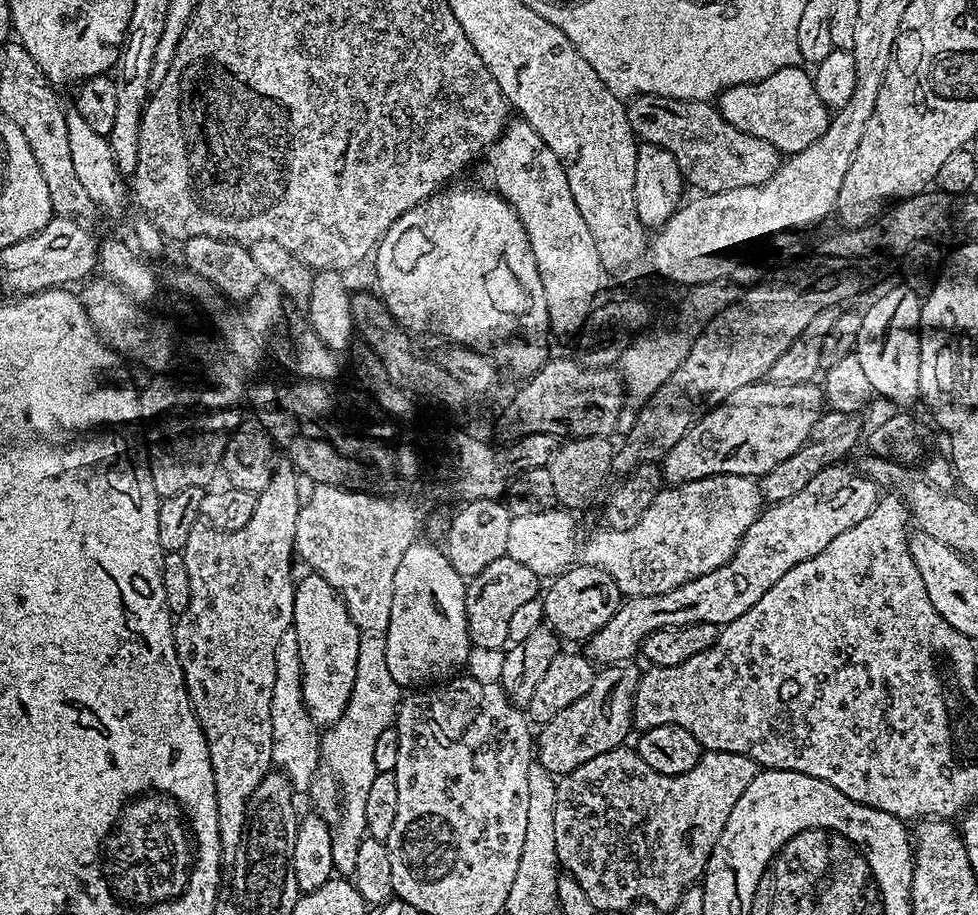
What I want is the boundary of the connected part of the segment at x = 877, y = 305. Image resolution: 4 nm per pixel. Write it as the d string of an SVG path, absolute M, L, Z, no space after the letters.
M911 287L884 292L869 308L863 309L862 330L858 330L855 356L862 362L873 393L896 404L920 400L920 305L921 297Z

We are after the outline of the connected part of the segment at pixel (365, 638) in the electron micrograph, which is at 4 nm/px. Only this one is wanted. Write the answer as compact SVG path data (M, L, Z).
M380 634L361 635L358 646L358 674L350 702L337 724L331 725L320 738L320 758L323 767L335 777L340 787L342 811L340 825L332 834L334 866L340 874L351 874L358 858L358 846L366 839L366 797L376 777L374 745L382 730L393 727L402 699L402 689L394 682L390 666L386 666L386 642Z

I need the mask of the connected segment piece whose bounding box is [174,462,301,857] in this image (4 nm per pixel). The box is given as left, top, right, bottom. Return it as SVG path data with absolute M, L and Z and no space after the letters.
M285 462L279 465L277 471L272 474L270 486L266 486L264 492L259 493L258 503L254 510L254 518L246 522L246 526L236 531L218 531L201 522L190 530L190 539L184 547L184 561L186 570L190 574L190 606L182 613L174 624L176 637L176 653L178 662L182 666L184 685L188 691L188 697L192 708L196 711L196 717L200 719L200 725L204 731L204 737L210 750L210 762L214 770L214 786L218 798L218 834L220 835L220 851L225 857L235 857L241 851L246 840L248 827L248 810L252 803L252 795L262 778L273 767L272 762L272 723L270 722L270 702L274 698L274 678L276 677L276 651L282 642L282 634L286 634L292 627L292 615L294 614L294 598L296 597L297 581L292 580L292 560L296 550L296 531L298 530L298 514L300 513L300 499L298 498L298 472L291 463Z

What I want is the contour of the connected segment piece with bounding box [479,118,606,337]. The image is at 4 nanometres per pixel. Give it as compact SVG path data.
M516 118L504 135L483 153L479 164L479 183L498 193L515 210L530 238L546 294L551 335L572 336L579 328L581 331L598 304L596 295L604 288L606 265L598 258L594 234L590 234L590 226L586 226L586 218L582 218L578 202L570 194L570 182L562 162L558 162L558 154L538 138L523 118Z

